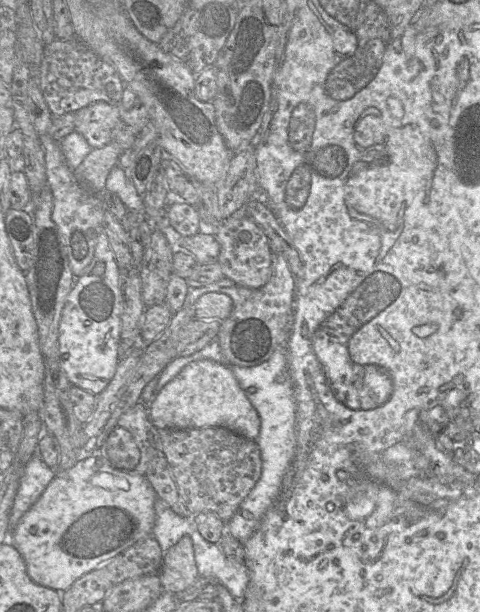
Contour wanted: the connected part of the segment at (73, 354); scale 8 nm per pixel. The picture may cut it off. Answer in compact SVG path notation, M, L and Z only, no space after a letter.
M102 232L86 271L74 281L61 313L58 328L59 362L71 385L98 396L113 378L121 359L120 269Z

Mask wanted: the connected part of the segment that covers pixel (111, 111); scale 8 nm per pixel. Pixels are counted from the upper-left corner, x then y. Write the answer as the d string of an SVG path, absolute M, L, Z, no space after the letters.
M103 101L75 113L75 131L83 135L92 148L109 144L112 141L112 130L121 121L119 106Z

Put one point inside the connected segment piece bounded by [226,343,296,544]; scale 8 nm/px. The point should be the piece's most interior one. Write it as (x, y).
(268, 386)

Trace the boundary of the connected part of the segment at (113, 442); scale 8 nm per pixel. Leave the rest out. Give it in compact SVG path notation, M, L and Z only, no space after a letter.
M116 426L108 435L102 453L110 464L121 471L133 471L140 461L140 450L131 433Z

